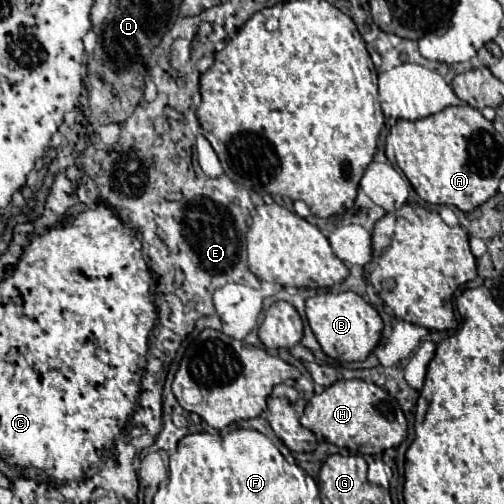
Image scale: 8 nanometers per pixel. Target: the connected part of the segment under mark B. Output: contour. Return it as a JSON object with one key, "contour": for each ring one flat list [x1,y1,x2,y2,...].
{"contour":[[326,292,306,300,308,324,322,346,324,354,340,362,362,362,376,348,382,334,382,320,378,312,356,292]]}

